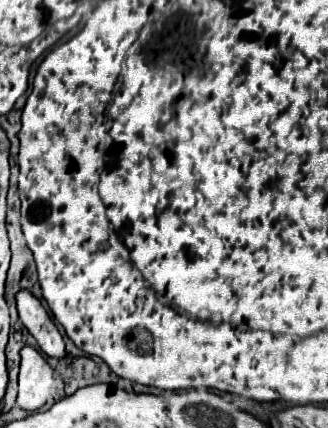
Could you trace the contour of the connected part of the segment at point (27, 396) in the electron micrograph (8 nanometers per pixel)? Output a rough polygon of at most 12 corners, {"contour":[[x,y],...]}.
{"contour":[[20,350],[18,406],[42,408],[50,396],[54,370],[46,356]]}

